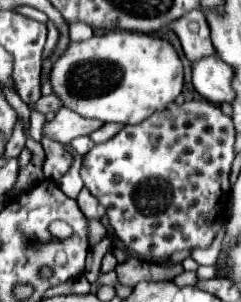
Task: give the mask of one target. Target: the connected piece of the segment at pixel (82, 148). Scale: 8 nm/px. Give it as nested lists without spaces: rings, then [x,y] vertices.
[[[80,136],[80,138],[72,140],[70,144],[72,144],[72,146],[74,146],[74,150],[76,150],[78,154],[82,154],[82,156],[84,156],[84,154],[88,154],[88,152],[90,152],[90,148],[94,146],[94,142],[90,140],[90,136]]]

